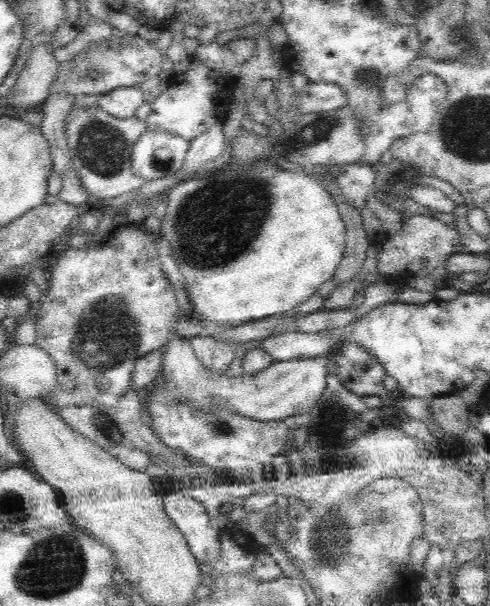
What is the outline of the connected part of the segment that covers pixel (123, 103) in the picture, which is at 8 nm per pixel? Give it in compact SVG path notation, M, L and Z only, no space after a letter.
M136 85L116 88L100 95L95 104L116 118L132 118L144 102L143 90Z

